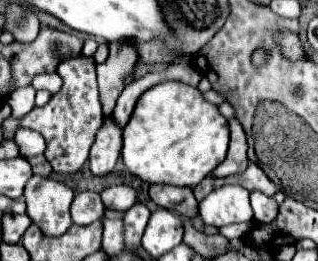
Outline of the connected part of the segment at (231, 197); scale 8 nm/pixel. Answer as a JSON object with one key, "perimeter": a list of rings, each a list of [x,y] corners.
{"perimeter":[[[222,186],[210,192],[200,202],[200,218],[204,224],[210,226],[226,226],[226,224],[236,224],[236,222],[250,222],[252,220],[252,208],[248,200],[248,190],[242,186]]]}

